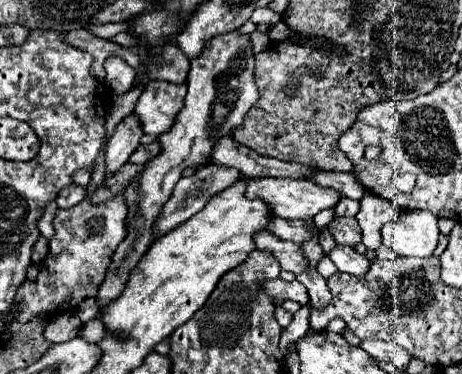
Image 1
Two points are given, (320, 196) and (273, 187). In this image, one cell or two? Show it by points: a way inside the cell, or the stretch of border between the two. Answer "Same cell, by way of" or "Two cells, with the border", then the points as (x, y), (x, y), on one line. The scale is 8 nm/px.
Same cell, by way of (292, 201)

